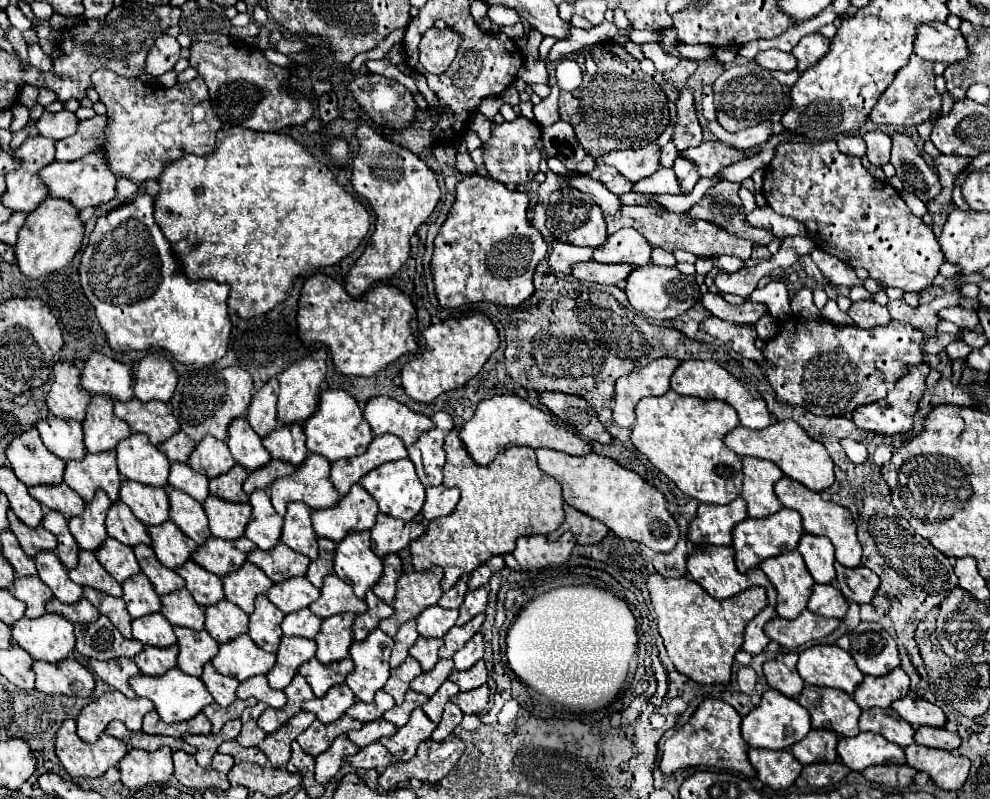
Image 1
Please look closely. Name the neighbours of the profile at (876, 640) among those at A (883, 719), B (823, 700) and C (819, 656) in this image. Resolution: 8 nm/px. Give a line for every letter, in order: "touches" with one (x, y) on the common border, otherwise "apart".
A: apart
B: apart
C: touches (852, 658)

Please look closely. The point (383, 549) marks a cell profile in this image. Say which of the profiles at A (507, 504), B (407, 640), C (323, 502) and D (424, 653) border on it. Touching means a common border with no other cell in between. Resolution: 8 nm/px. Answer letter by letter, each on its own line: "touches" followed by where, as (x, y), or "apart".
A: touches (418, 537)
B: apart
C: apart
D: apart

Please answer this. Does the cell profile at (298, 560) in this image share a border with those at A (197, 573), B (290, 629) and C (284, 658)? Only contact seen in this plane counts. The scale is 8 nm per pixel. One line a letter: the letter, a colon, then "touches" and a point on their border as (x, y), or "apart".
A: apart
B: apart
C: apart

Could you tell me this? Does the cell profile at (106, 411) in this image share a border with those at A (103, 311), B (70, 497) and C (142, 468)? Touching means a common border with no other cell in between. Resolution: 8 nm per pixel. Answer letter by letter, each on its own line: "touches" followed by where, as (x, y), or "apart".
A: apart
B: apart
C: touches (123, 440)

